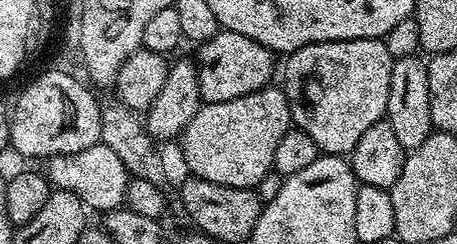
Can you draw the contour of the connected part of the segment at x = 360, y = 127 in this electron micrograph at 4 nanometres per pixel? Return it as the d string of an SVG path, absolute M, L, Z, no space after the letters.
M344 39L343 41L312 43L311 45L303 45L297 51L288 52L286 59L289 60L285 63L283 90L289 102L289 111L293 115L293 123L300 131L307 133L307 137L311 137L311 141L315 141L318 152L326 155L348 156L355 149L355 145L359 145L359 137L363 137L363 133L367 133L367 129L371 129L371 125L386 118L385 110L387 109L387 97L391 93L391 69L394 57L387 49L384 39Z

